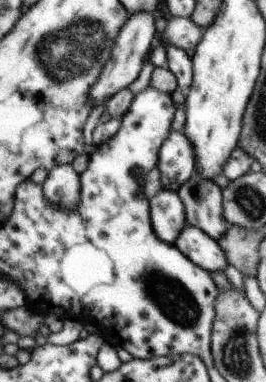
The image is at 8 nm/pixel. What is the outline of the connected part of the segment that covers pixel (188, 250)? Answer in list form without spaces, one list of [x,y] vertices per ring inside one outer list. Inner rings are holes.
[[[186,224],[179,237],[175,237],[175,246],[192,263],[205,269],[209,273],[213,271],[225,271],[228,261],[219,247],[217,240],[206,235],[201,229]]]

